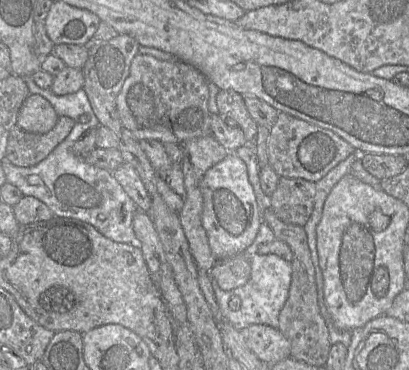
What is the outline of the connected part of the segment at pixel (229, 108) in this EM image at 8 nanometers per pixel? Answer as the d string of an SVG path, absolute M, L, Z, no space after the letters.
M219 90L216 95L216 103L219 115L225 120L226 124L241 128L247 144L252 144L258 132L258 125L247 110L244 97L232 90Z

